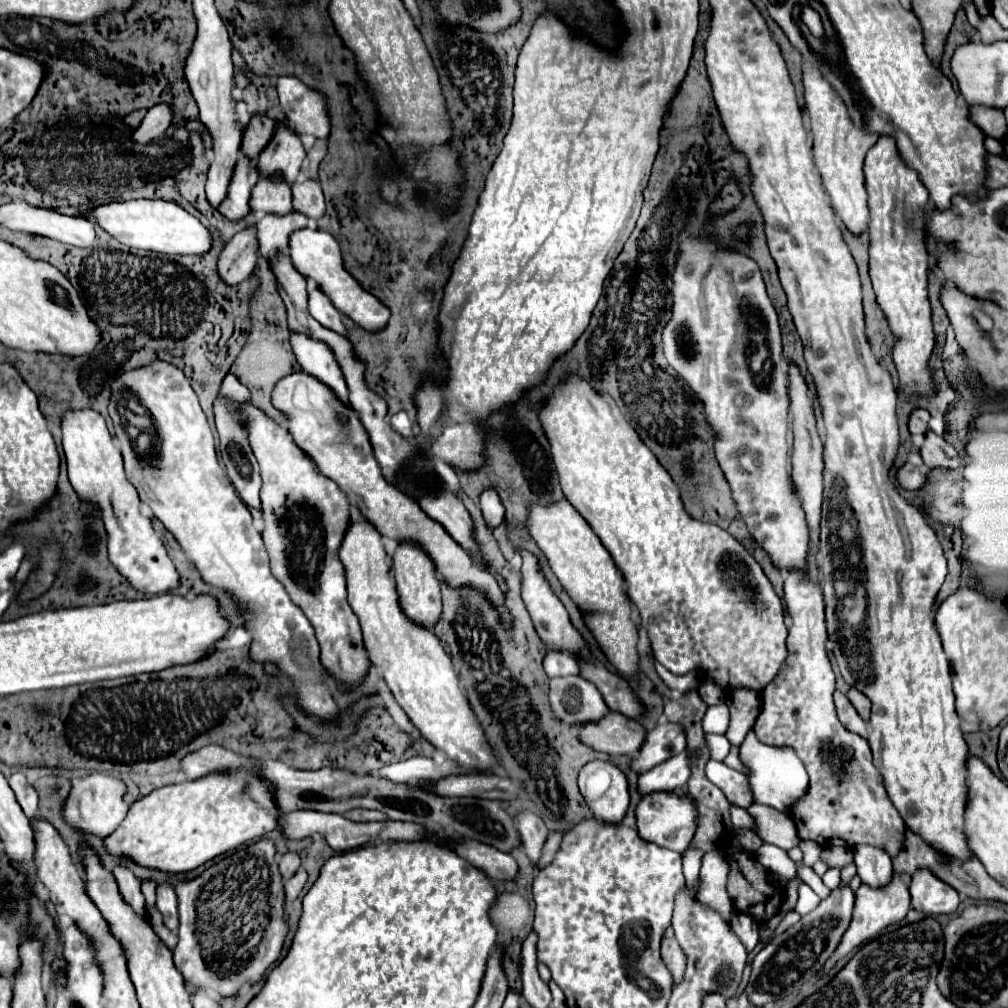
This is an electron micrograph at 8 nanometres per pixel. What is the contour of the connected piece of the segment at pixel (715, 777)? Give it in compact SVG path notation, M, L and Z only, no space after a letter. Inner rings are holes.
M710 759L706 763L706 777L726 793L732 805L738 805L744 809L752 805L752 791L748 785L748 777L742 775L740 771L730 769L724 763Z

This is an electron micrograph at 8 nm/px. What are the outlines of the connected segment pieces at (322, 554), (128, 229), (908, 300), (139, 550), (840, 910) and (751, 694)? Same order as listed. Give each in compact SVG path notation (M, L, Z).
M252 401L240 403L234 413L246 425L250 447L262 471L262 515L264 545L270 555L270 569L284 585L292 603L302 609L316 631L320 659L326 669L348 683L356 685L368 669L358 617L346 601L346 577L338 559L338 547L350 523L350 505L346 495L324 477L314 459L294 443L292 435L274 423Z
M130 199L130 201L110 201L106 205L88 209L82 213L84 219L100 225L106 233L128 247L148 249L164 255L204 255L210 251L208 229L172 201L154 199Z
M880 135L866 155L866 187L870 193L870 279L894 335L892 361L898 371L900 401L906 403L912 397L930 399L936 395L934 375L928 365L934 349L934 329L928 299L928 249L922 231L930 199L928 189L922 185L918 171L902 161L896 139L890 135Z
M68 409L62 413L62 447L68 465L68 477L80 499L100 511L108 531L108 557L124 577L144 593L164 593L178 585L178 571L168 557L160 537L154 533L148 517L140 513L140 499L126 479L120 449L114 445L106 421L92 409Z
M850 885L832 889L830 895L822 899L814 911L804 915L784 933L776 935L752 961L752 975L746 987L750 1003L754 1007L772 1007L774 1001L782 999L784 989L788 989L788 995L798 993L802 989L802 979L806 985L840 945L840 939L852 921L852 909L854 891L850 889Z
M734 689L726 701L730 709L730 725L726 731L726 739L732 745L740 745L754 725L758 713L760 713L760 693L754 689Z

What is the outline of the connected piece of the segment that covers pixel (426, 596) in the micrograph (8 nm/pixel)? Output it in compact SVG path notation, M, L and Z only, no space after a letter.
M400 541L394 555L392 555L392 569L400 593L400 605L404 613L412 619L418 621L420 625L432 627L440 613L442 613L442 601L440 601L440 583L436 577L436 565L430 557L426 557L426 551L420 549L418 543L414 541Z

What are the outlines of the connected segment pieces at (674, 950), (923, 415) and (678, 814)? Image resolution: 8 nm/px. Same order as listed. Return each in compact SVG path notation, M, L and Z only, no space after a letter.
M672 925L666 927L666 933L662 937L662 957L664 957L666 965L670 965L670 971L674 973L674 983L682 981L682 973L686 967L686 955L674 937Z
M916 409L910 415L910 433L914 437L924 437L928 433L928 421L930 421L930 413L924 409Z
M662 791L662 793L648 793L642 797L640 805L636 807L636 827L644 841L652 841L660 847L684 853L694 837L696 823L698 823L698 807L690 793L674 793L674 791Z

